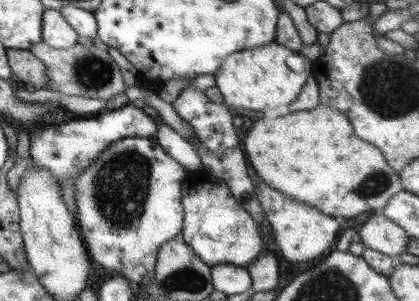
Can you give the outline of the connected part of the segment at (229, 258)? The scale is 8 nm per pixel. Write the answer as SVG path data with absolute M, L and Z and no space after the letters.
M204 169L188 172L182 182L183 221L181 238L203 263L212 268L229 264L246 268L266 252L260 225L231 194L228 184Z

